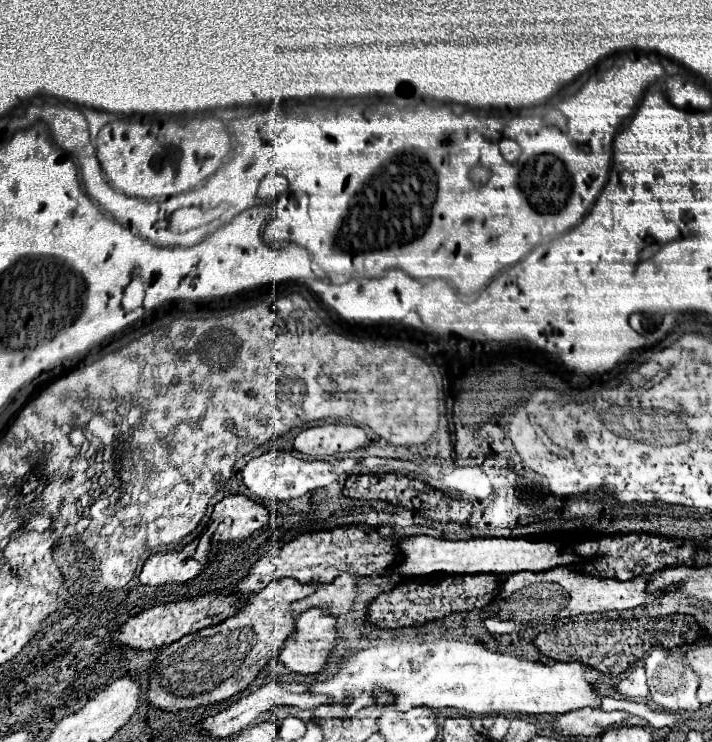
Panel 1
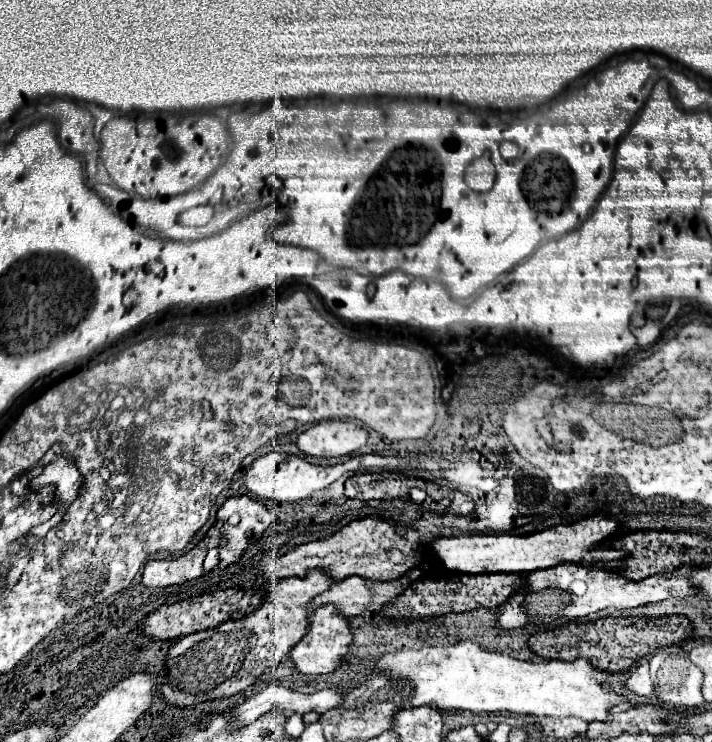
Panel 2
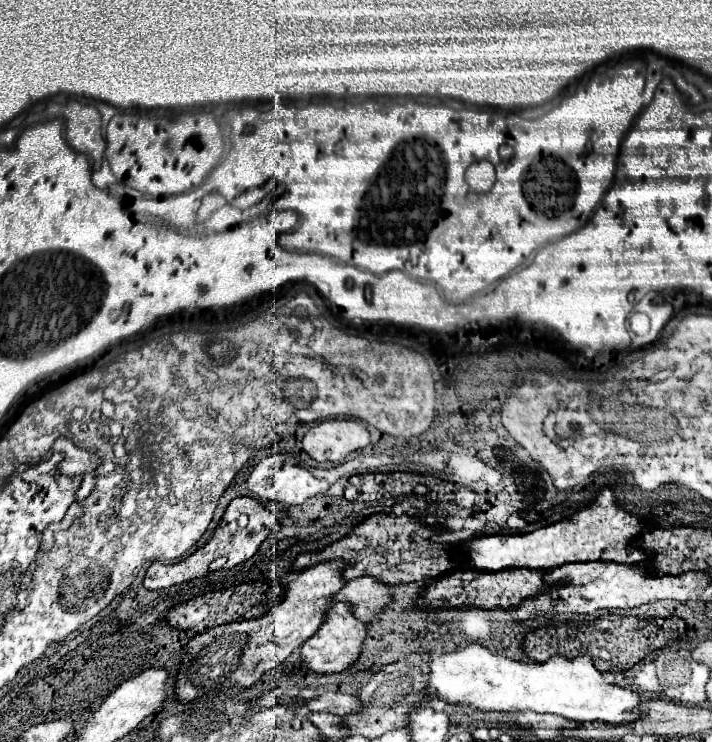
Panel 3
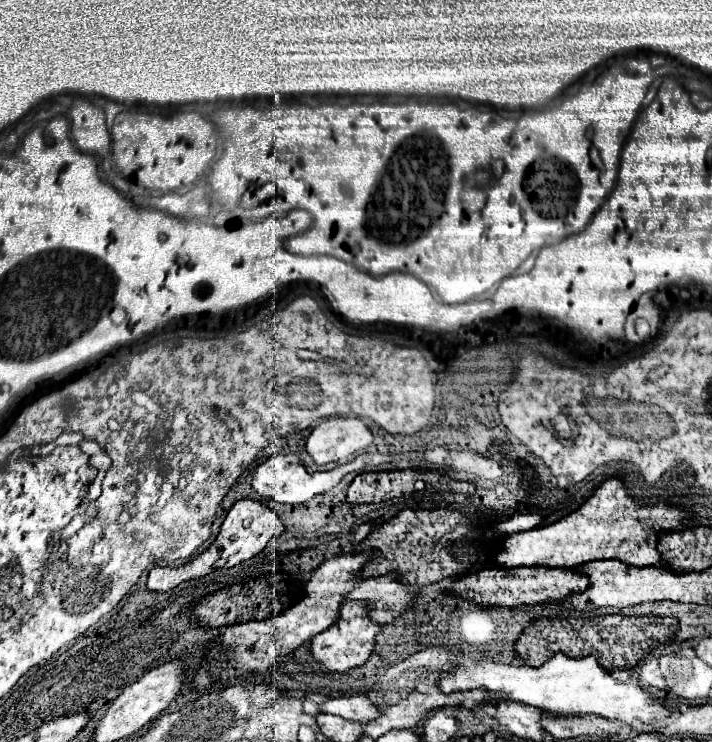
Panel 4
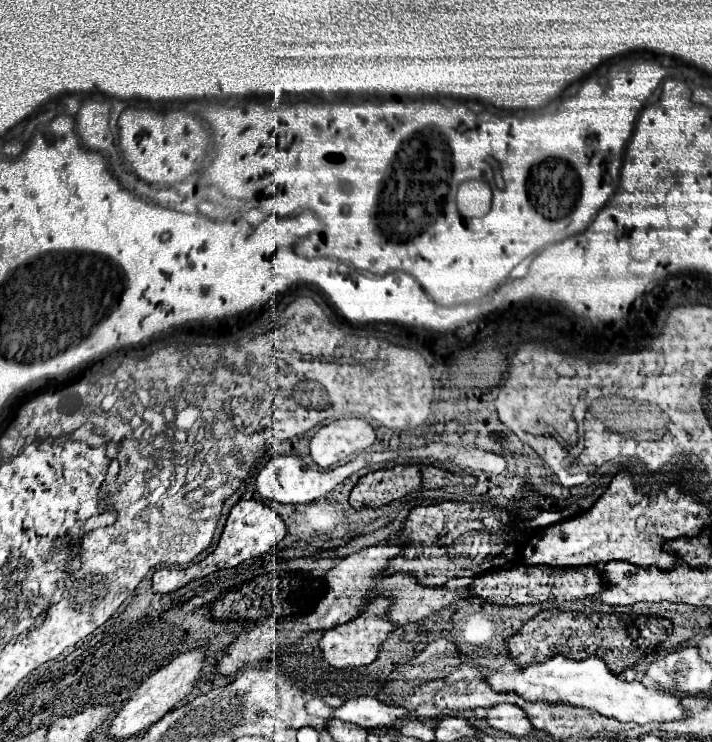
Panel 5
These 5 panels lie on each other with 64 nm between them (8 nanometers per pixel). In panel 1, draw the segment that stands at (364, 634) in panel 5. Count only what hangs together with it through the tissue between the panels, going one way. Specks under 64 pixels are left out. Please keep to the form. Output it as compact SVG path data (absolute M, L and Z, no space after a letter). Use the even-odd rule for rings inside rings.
M312 608L306 610L302 614L296 616L294 622L294 630L290 632L290 636L286 638L284 646L280 648L278 660L292 672L300 672L300 674L314 674L314 672L322 672L326 658L330 654L330 650L334 648L334 640L336 640L336 618L326 614L320 608Z

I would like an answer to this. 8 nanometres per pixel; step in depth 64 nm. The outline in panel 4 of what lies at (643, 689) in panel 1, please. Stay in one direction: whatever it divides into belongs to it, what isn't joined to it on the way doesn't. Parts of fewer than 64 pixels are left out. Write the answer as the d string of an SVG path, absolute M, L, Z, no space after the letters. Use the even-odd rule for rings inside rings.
M650 659L646 661L640 671L640 680L644 680L646 688L653 686L658 689L665 689L667 684L663 679L659 670L659 664L657 659Z

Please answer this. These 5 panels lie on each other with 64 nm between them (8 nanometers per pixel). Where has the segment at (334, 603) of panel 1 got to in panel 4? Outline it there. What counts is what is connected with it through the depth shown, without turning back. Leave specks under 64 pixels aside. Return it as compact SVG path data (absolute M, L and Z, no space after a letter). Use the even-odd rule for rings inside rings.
M378 576L378 578L364 578L350 590L344 598L346 600L362 600L372 610L368 612L372 622L386 624L404 610L408 610L408 602L414 600L414 588L404 586L396 580L396 576Z

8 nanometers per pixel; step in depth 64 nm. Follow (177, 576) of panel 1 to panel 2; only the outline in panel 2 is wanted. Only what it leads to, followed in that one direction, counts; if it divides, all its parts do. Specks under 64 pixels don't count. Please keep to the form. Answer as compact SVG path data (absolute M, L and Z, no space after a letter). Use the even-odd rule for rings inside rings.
M190 550L178 558L150 560L142 572L142 584L148 588L164 588L170 584L184 584L192 578L202 576L202 552L204 550L200 550L196 556L196 550Z

